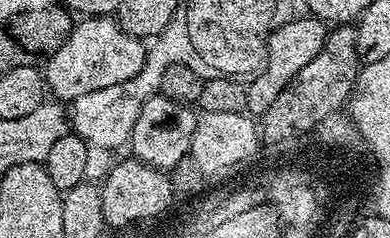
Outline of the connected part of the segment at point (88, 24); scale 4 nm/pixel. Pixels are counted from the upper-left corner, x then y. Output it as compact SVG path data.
M84 17L73 26L70 37L46 61L46 87L57 100L71 101L94 89L130 81L142 69L146 47L139 39L126 33L112 17Z

